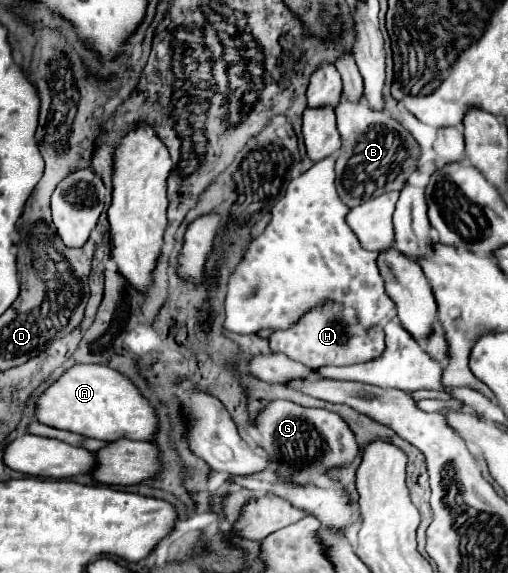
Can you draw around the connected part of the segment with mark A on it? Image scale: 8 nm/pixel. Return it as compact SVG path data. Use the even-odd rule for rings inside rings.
M78 364L78 366L70 368L66 374L62 374L62 378L58 378L40 396L36 412L38 412L40 424L76 432L86 438L106 440L106 442L114 442L114 440L122 440L122 438L152 442L158 434L158 414L156 414L156 408L150 404L150 400L140 394L138 386L128 376L124 376L118 370L112 370L108 366L102 366L102 364Z

